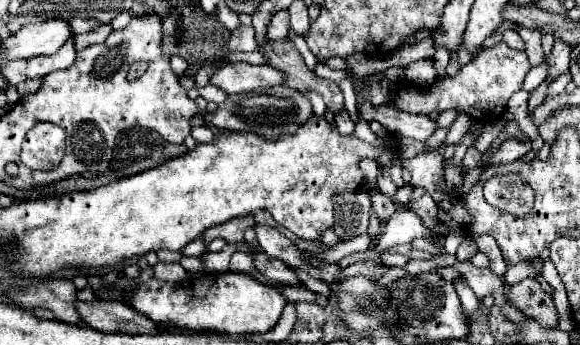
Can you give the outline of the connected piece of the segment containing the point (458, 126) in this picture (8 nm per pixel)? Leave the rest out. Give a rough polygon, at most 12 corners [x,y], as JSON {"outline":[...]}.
{"outline":[[457,115],[449,125],[447,145],[453,145],[469,129],[471,117]]}

